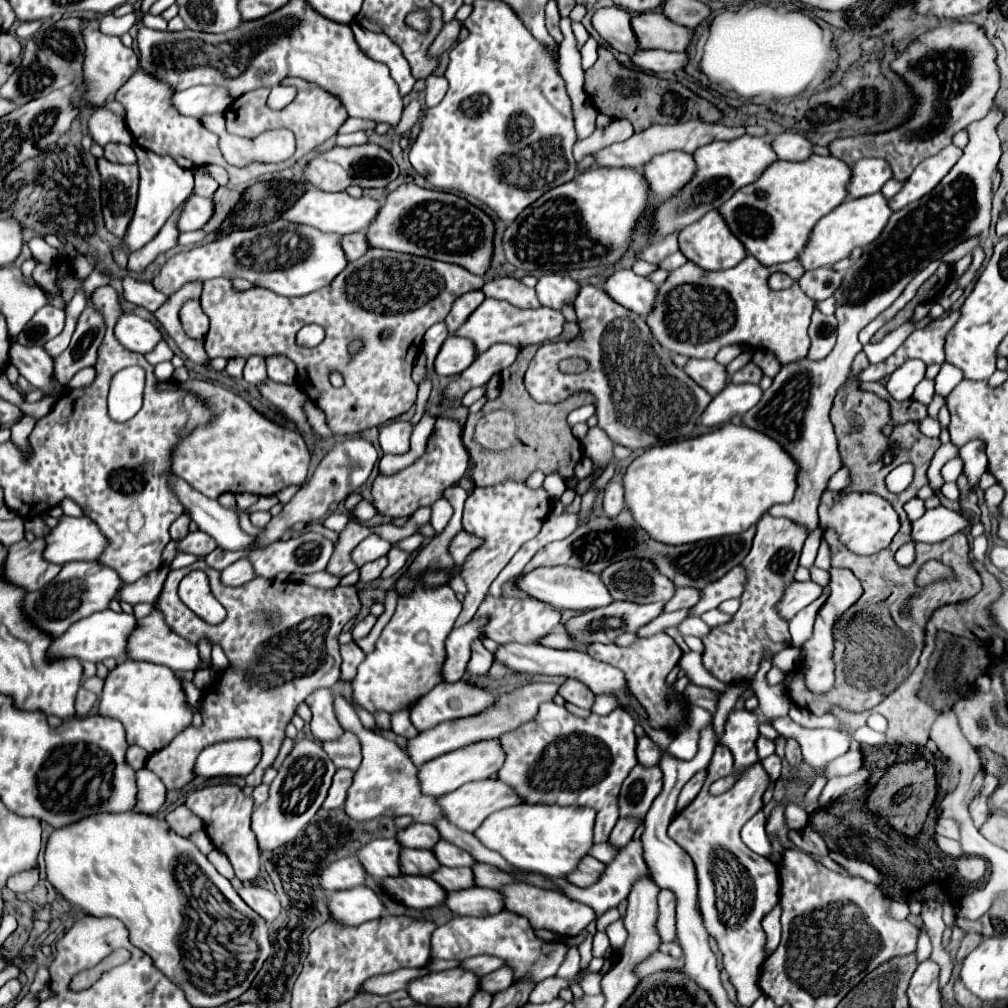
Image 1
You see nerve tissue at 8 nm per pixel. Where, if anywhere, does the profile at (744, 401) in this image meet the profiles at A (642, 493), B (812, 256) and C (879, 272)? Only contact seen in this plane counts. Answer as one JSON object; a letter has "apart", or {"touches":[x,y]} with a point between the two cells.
{"A":{"touches":[721,425]},"B":"apart","C":{"touches":[754,404]}}

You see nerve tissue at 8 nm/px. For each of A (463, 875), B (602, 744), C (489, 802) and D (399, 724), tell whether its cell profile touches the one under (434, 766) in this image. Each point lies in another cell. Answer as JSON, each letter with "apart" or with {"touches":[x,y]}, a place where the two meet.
{"A":"apart","B":{"touches":[504,755]},"C":{"touches":[464,784]},"D":"apart"}

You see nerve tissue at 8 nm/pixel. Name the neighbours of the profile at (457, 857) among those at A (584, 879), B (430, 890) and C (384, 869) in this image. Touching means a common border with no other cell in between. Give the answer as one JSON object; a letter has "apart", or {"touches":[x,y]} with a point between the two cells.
{"A":"apart","B":"apart","C":"apart"}

